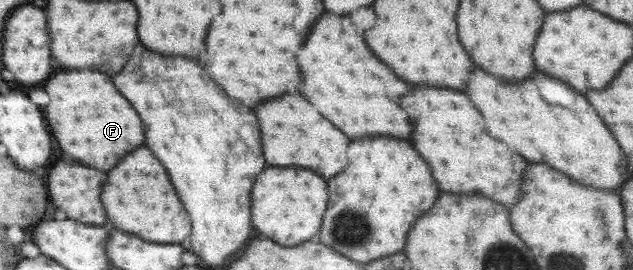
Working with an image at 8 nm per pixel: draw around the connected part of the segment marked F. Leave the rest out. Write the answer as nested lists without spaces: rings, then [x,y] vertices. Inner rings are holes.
[[[95,70],[61,72],[47,84],[47,92],[53,98],[47,108],[47,118],[55,136],[63,150],[67,150],[81,164],[99,170],[113,170],[123,160],[123,154],[145,142],[143,124],[137,112],[123,98],[111,76]]]

